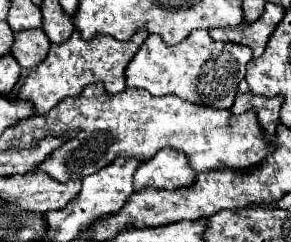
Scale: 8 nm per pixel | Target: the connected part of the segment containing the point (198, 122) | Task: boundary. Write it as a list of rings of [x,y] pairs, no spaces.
[[[88,84],[84,92],[78,98],[66,98],[48,114],[36,116],[36,120],[22,120],[26,122],[24,126],[36,128],[38,140],[50,134],[54,122],[58,124],[58,136],[64,136],[66,140],[62,148],[58,148],[52,158],[44,160],[44,164],[36,166],[36,170],[58,174],[58,182],[62,184],[70,180],[84,180],[116,158],[136,158],[146,162],[162,148],[184,152],[194,172],[206,172],[222,166],[256,166],[272,152],[272,144],[264,140],[264,132],[260,130],[254,112],[230,116],[230,110],[196,106],[176,96],[156,98],[138,88],[126,88],[120,94],[110,96],[104,92],[102,84]]]

